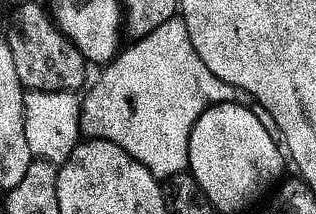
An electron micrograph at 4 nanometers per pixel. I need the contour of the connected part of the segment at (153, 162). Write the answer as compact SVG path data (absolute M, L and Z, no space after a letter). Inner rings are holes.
M165 18L158 24L161 25L150 36L143 37L134 48L126 47L112 64L104 65L102 72L105 73L98 78L93 89L88 89L89 97L84 97L81 122L85 126L93 124L94 137L124 146L131 158L147 166L158 180L168 182L172 176L182 175L188 169L189 139L195 122L214 104L236 101L239 93L207 70L191 42L184 19Z

